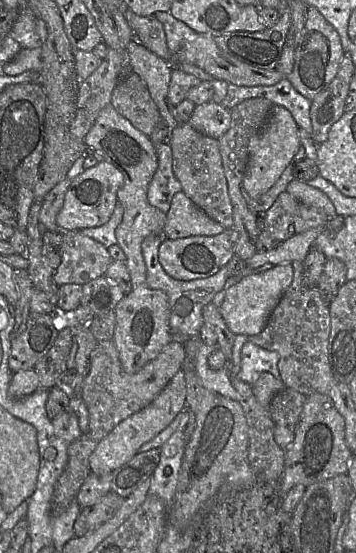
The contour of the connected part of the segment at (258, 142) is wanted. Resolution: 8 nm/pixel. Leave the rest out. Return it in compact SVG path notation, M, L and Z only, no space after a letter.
M273 105L267 122L251 137L248 144L248 163L242 187L251 198L257 199L266 193L276 183L284 169L293 163L293 158L301 145L298 130L291 113L284 107Z

